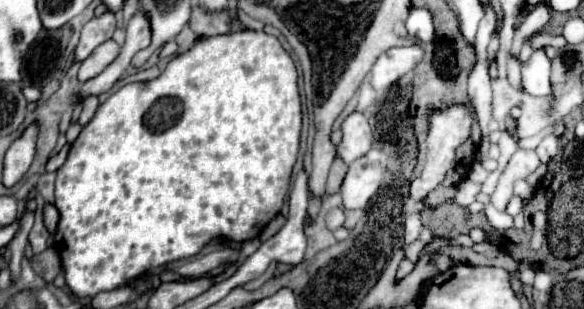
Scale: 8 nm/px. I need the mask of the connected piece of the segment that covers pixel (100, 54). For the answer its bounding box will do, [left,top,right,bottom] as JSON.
[78,41,120,83]

